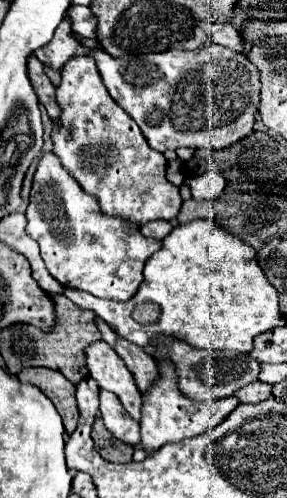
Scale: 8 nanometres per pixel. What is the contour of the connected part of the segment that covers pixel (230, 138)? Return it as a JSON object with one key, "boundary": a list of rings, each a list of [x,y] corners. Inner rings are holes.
{"boundary":[[[65,16],[53,40],[35,50],[35,56],[57,72],[75,56],[91,56],[111,98],[137,122],[149,146],[159,152],[177,150],[179,146],[221,150],[239,142],[239,138],[253,130],[255,112],[261,100],[261,82],[255,64],[247,56],[215,42],[205,44],[199,52],[167,50],[161,54],[125,54],[113,58],[103,48],[93,50],[81,44],[71,30],[69,16]]]}

